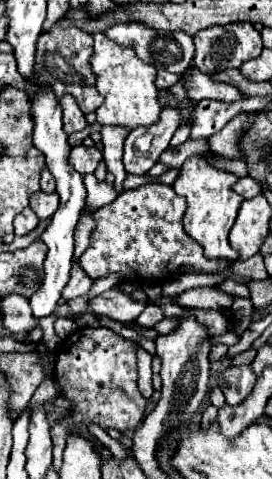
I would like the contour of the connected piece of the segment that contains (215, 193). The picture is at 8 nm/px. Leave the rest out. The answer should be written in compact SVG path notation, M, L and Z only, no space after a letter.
M204 153L204 155L194 155L188 161L184 161L184 165L180 167L180 175L172 185L174 191L178 195L184 195L188 201L188 207L184 213L184 231L204 247L204 255L210 259L220 257L220 259L234 261L238 257L238 253L228 243L228 231L232 229L238 209L244 201L244 197L234 193L232 189L232 185L238 179L240 177L230 171L216 169L208 153Z

